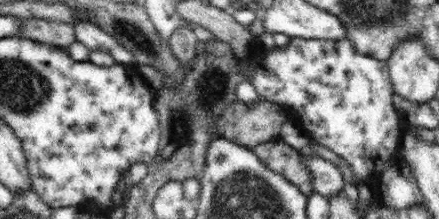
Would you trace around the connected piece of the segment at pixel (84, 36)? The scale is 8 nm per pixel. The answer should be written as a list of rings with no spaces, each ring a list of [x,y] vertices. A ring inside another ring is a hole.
[[[89,21],[73,23],[76,39],[91,50],[100,50],[109,53],[118,65],[137,64],[135,57],[119,44],[112,36],[106,35],[98,24],[94,25]]]

